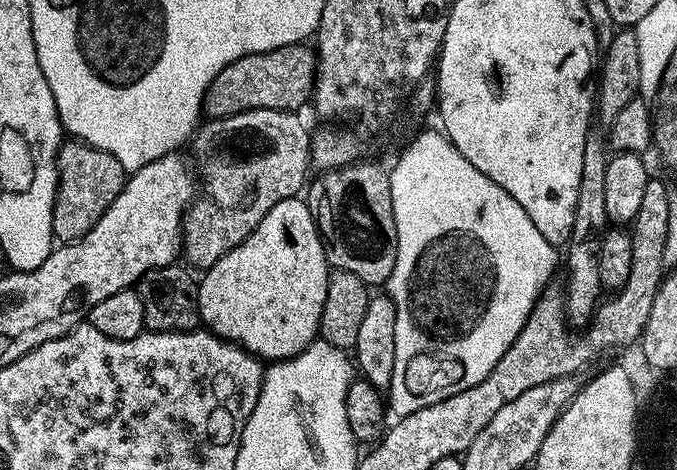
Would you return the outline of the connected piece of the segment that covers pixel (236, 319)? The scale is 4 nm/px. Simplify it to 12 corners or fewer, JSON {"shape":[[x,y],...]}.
{"shape":[[278,202],[203,273],[198,316],[264,362],[320,330],[312,209]]}

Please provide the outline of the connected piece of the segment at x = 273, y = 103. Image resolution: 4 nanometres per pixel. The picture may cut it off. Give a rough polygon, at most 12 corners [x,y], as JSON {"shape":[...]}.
{"shape":[[305,43],[243,55],[208,88],[205,113],[301,111],[316,82]]}

